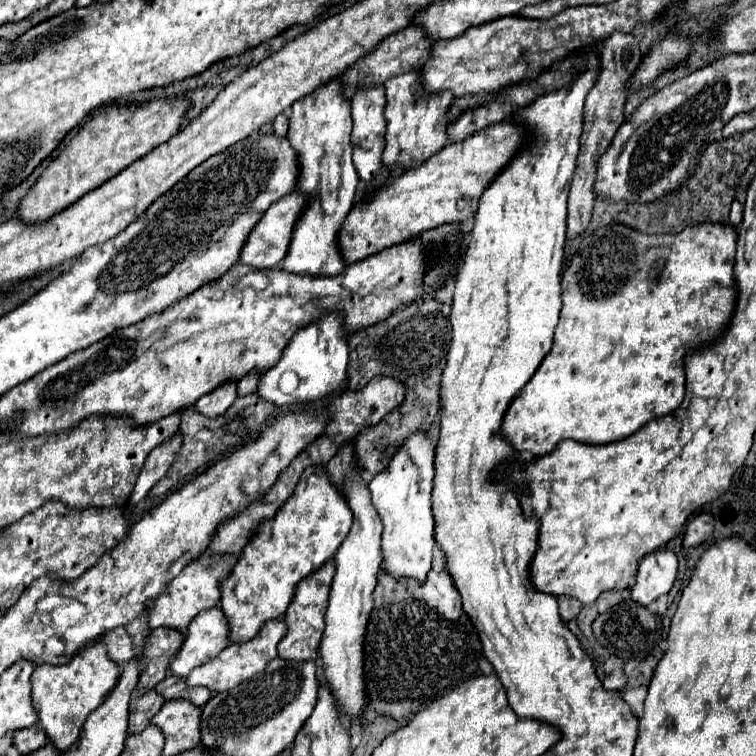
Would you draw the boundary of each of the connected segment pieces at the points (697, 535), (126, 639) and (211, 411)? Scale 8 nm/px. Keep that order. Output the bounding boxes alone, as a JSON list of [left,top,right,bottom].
[[683,512,713,548],[103,628,135,662],[195,384,237,416]]

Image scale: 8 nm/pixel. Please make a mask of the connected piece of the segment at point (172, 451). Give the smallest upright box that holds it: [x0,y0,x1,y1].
[131,434,181,500]

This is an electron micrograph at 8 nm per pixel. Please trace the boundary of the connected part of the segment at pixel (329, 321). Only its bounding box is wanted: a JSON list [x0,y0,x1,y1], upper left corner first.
[257,314,349,408]

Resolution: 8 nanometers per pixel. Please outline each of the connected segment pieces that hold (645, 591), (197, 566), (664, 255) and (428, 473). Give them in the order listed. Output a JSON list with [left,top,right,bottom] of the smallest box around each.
[[631,550,677,606],[147,556,237,632],[503,222,737,456],[369,432,435,584]]

